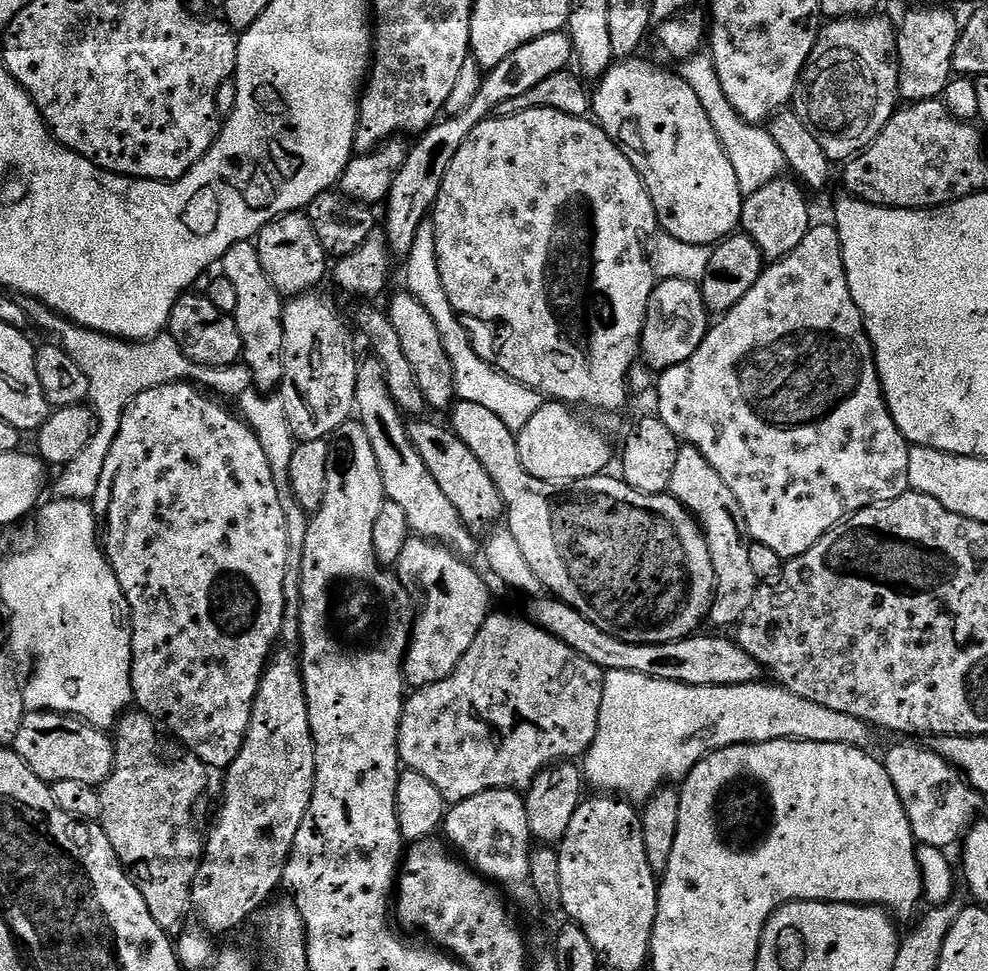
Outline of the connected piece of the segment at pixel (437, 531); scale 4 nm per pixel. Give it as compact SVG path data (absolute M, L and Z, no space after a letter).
M369 358L361 359L359 366L356 375L355 411L361 426L370 437L370 446L374 446L374 458L378 458L378 470L382 474L385 497L402 506L409 529L419 539L433 541L460 558L472 558L468 556L474 555L475 552L477 555L477 537L468 531L458 510L450 506L450 498L442 494L438 482L434 482L430 470L426 470L426 462L422 462L418 450L414 450L414 442L410 442L406 416L391 397L383 365L379 360Z

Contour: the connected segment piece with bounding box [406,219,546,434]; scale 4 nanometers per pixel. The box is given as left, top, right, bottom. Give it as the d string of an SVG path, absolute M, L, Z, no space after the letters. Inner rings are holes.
M431 219L422 222L418 238L414 238L414 246L407 252L406 260L408 260L407 291L415 296L418 302L422 302L427 313L434 318L438 333L441 335L442 346L448 351L450 364L453 366L455 395L461 400L475 402L477 406L498 414L498 418L506 422L510 431L519 434L522 426L526 426L526 422L530 422L530 418L538 414L538 410L546 402L545 397L530 386L510 379L495 363L487 364L476 353L476 348L472 345L467 330L464 329L465 321L454 310L454 306L450 306L450 298L446 298L446 289L442 286L442 274L438 274L436 227L432 225Z

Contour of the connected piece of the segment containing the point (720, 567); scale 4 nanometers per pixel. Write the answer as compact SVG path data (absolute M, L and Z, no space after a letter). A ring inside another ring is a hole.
M681 447L678 462L674 462L674 474L670 478L668 492L687 512L696 518L697 524L704 530L704 538L708 543L714 574L716 575L715 591L712 593L710 620L718 627L735 626L740 623L742 614L750 602L758 581L754 570L750 570L750 558L745 533L742 531L742 517L738 500L722 482L718 470L702 458L697 448ZM741 532L741 533L740 533Z

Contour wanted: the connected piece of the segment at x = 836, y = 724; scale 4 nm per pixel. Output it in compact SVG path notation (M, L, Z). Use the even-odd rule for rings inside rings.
M626 670L605 672L598 730L594 734L594 742L582 760L585 781L591 787L593 784L597 793L615 794L633 806L642 806L659 788L684 781L690 770L694 770L694 766L698 766L702 758L735 744L757 744L771 740L809 740L871 749L874 729L862 718L842 714L839 710L829 710L826 706L818 706L818 702L806 702L806 698L790 694L790 690L781 688L775 682L764 683L690 686L658 678L646 678L646 674L634 674Z

